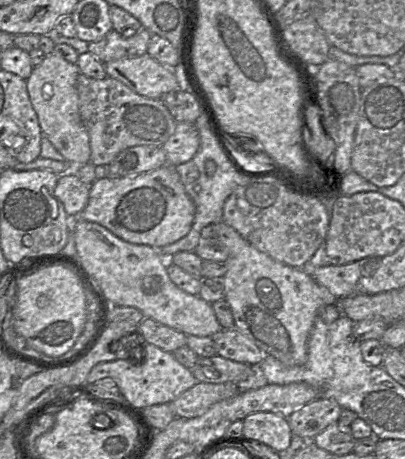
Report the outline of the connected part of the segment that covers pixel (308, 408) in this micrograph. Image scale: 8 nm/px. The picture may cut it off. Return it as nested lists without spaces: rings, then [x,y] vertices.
[[[317,398],[294,411],[287,419],[293,434],[313,440],[326,427],[338,422],[341,410],[333,398]]]

